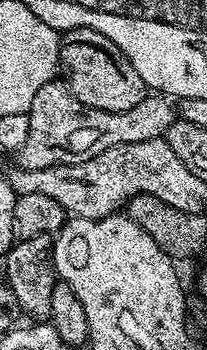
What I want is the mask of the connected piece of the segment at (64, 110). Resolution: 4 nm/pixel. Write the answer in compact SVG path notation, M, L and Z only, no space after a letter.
M52 81L37 89L37 97L33 97L29 116L28 137L17 151L18 166L24 171L49 169L58 163L89 161L97 157L97 153L105 153L105 149L113 149L122 143L162 139L169 125L175 123L177 111L168 96L151 93L141 101L141 105L133 105L133 109L109 113L105 109L93 109L77 101L66 83Z

